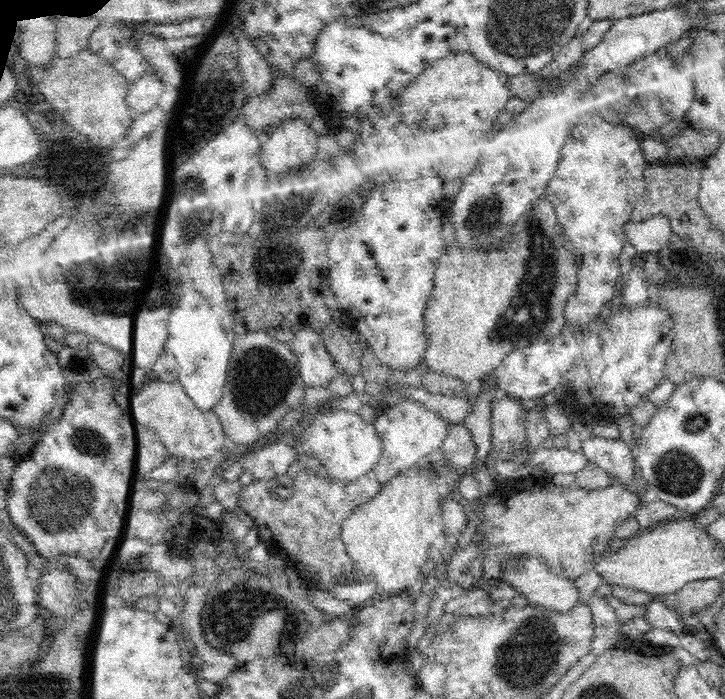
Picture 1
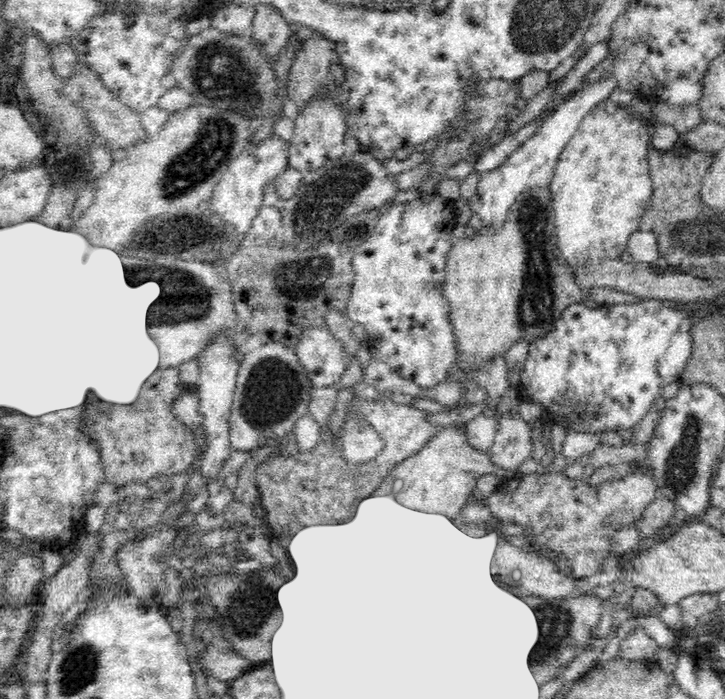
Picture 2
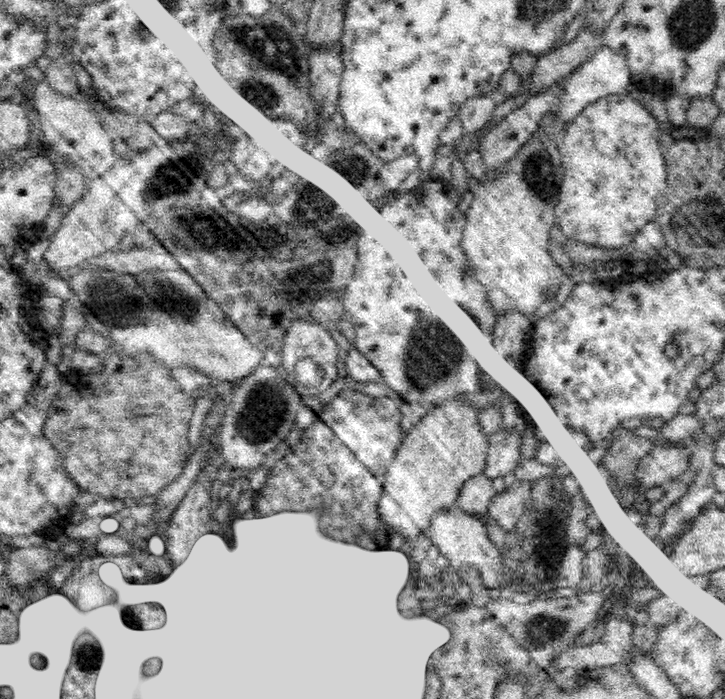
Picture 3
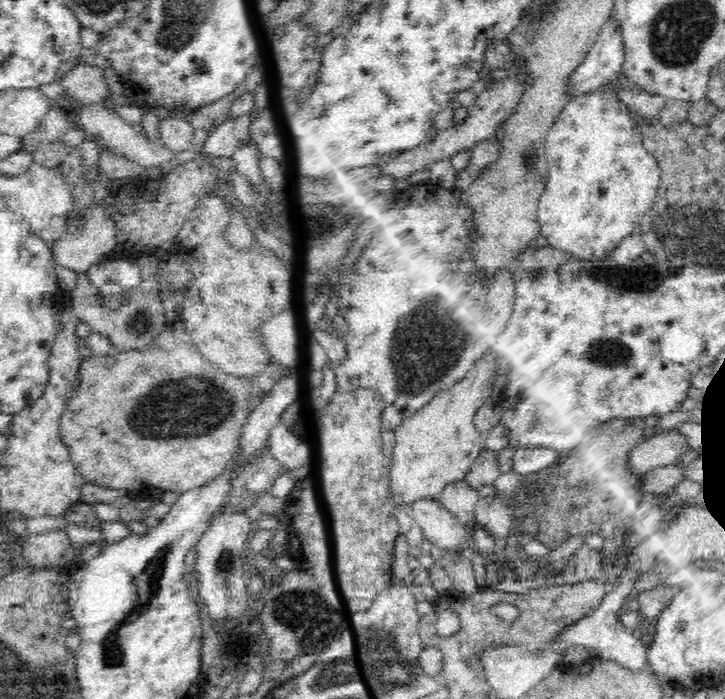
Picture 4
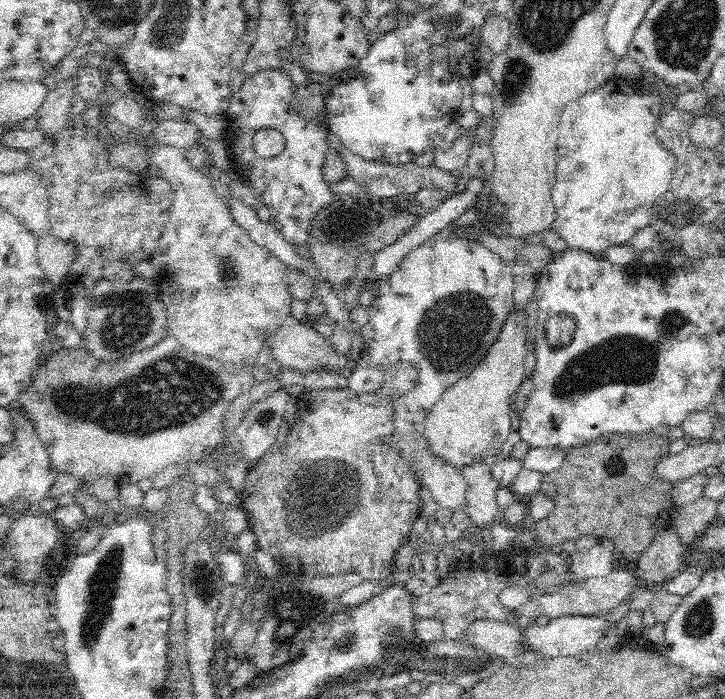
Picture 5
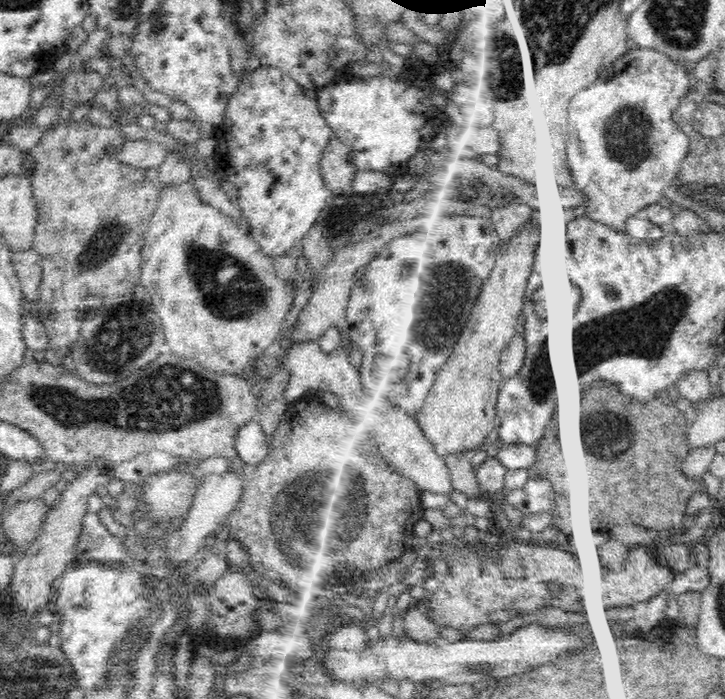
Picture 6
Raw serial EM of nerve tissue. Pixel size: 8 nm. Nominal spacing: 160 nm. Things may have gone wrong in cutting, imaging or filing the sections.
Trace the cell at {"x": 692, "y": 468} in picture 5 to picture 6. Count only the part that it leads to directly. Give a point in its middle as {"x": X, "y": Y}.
{"x": 718, "y": 422}

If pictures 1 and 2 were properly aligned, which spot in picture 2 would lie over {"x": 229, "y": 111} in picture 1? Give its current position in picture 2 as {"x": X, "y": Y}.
{"x": 262, "y": 120}

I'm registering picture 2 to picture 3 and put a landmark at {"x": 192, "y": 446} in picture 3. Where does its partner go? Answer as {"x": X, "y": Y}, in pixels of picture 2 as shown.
{"x": 201, "y": 432}

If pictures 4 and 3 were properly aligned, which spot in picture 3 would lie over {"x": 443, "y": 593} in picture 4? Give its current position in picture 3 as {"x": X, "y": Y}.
{"x": 445, "y": 595}

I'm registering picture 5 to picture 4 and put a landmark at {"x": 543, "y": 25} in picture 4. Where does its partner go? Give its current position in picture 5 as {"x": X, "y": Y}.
{"x": 550, "y": 26}

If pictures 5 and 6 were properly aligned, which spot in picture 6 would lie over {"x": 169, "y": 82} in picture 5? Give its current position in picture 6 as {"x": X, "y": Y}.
{"x": 157, "y": 79}

